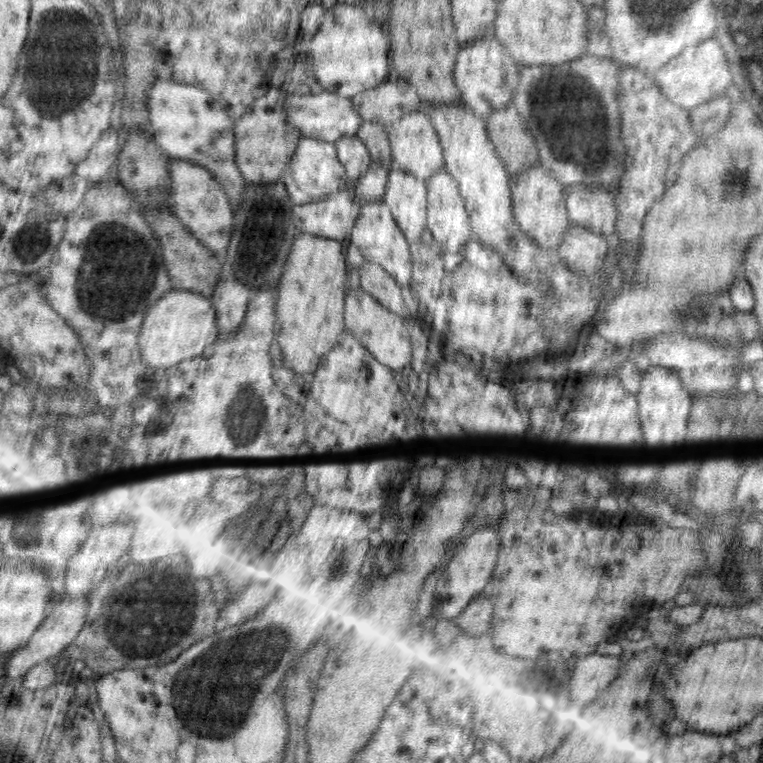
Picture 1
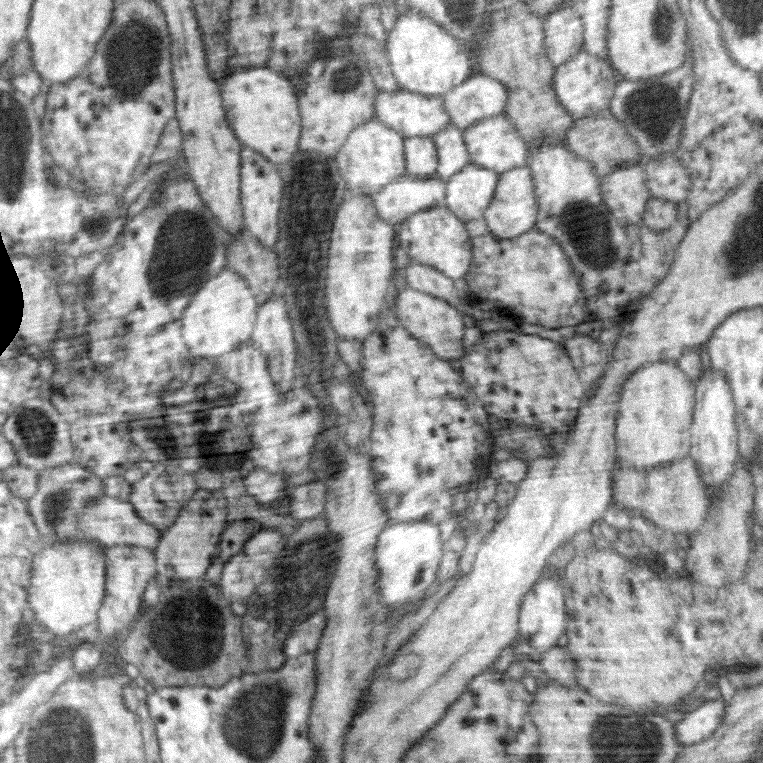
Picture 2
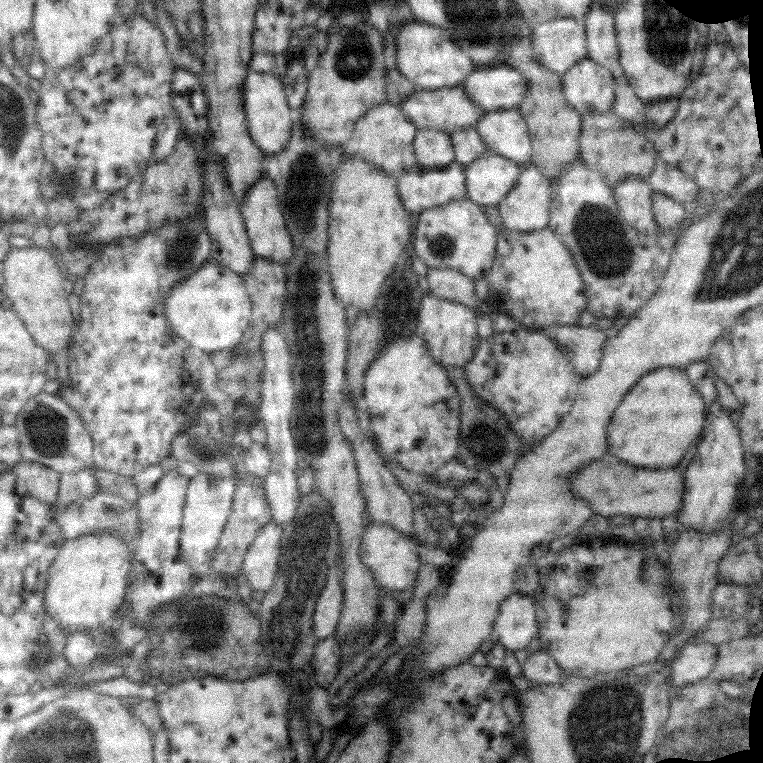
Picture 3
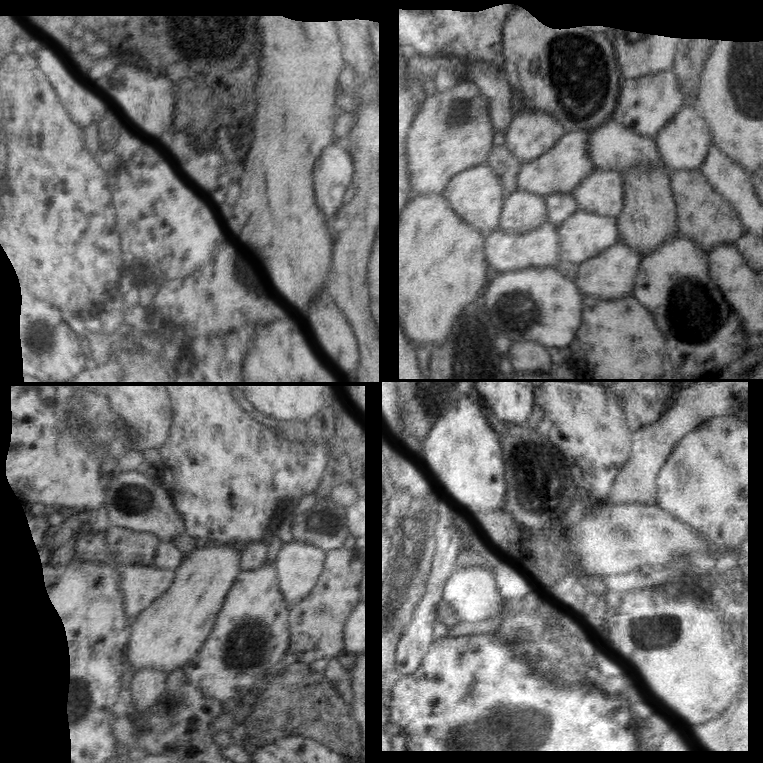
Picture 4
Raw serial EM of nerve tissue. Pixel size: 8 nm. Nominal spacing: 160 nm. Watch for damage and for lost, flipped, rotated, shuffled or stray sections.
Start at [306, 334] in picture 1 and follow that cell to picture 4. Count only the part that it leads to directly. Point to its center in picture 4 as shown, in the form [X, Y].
[436, 265]

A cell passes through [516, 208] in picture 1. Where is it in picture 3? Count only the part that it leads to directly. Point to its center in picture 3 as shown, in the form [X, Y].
[634, 196]

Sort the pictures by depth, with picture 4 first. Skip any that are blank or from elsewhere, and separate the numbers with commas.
4, 3, 2, 1

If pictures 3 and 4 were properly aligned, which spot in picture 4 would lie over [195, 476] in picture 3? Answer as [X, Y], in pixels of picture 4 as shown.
[291, 553]

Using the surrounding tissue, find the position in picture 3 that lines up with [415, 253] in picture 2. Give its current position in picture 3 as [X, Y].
[429, 248]

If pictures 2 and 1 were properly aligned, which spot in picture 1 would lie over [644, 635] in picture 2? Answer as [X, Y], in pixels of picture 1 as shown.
[565, 578]

